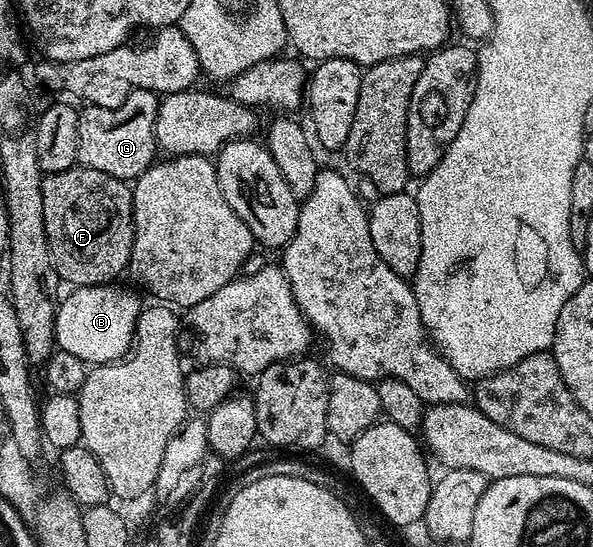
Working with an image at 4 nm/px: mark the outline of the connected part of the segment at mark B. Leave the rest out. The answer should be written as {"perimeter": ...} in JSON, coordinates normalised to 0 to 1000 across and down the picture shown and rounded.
{"perimeter":[[[145,521],[123,527],[113,545],[99,552],[93,580],[93,629],[106,644],[125,649],[135,660],[148,667],[191,665],[214,651],[226,627],[231,583],[236,580],[239,554],[231,543],[199,523]]]}

